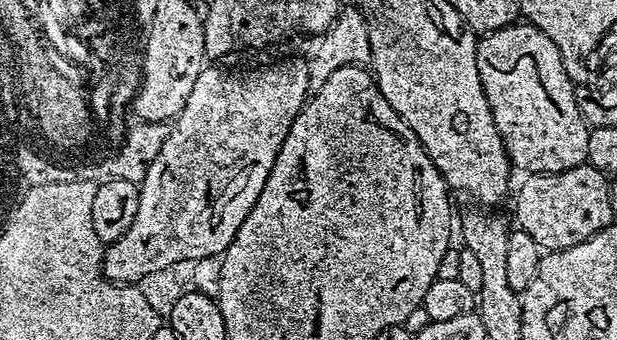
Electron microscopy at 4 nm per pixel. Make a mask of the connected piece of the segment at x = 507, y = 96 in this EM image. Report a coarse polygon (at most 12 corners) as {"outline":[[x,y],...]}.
{"outline":[[512,22],[476,45],[513,169],[588,159],[558,46]]}

